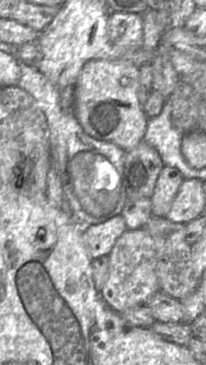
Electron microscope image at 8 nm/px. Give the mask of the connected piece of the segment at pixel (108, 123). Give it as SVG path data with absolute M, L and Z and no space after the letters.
M93 59L83 66L75 84L73 113L90 136L113 143L125 151L144 141L148 118L138 98L138 66L128 60Z

